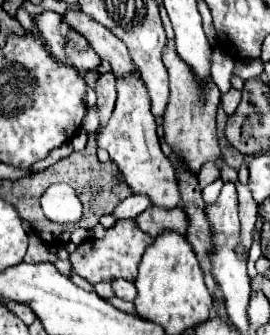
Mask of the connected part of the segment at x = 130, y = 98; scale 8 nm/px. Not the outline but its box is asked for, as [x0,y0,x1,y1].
[96,78,180,208]

